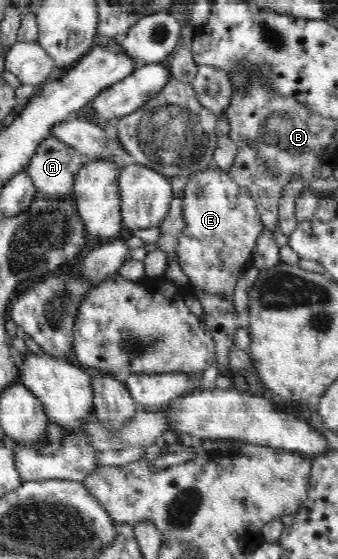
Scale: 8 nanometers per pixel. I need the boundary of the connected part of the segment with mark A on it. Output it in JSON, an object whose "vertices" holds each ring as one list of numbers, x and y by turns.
{"vertices":[[49,136,41,141,25,170,39,194,65,197,87,159,76,148]]}

